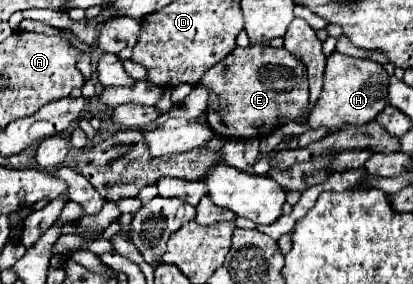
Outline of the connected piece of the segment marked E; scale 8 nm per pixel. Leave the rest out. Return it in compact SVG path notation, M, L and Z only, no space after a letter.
M249 44L247 48L237 46L233 54L213 66L197 86L209 90L205 118L209 128L225 140L267 138L287 122L307 128L305 110L309 106L309 86L305 66L283 48L267 44Z

